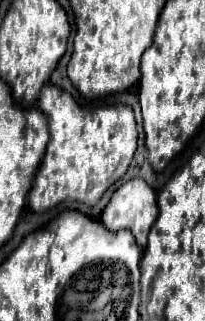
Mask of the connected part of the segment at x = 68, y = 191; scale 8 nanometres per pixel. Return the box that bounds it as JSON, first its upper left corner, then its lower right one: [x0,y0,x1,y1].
[29,84,137,212]

